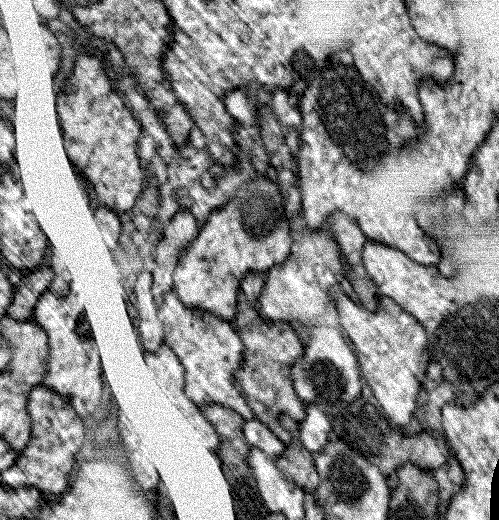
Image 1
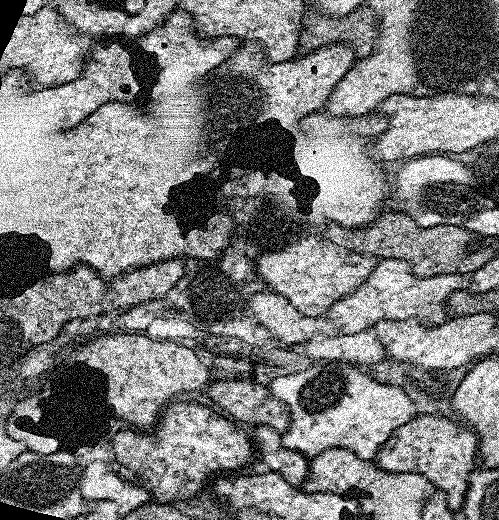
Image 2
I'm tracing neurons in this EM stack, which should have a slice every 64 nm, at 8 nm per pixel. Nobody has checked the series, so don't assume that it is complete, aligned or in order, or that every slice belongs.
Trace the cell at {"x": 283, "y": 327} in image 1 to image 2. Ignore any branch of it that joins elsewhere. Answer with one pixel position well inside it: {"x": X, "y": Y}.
{"x": 444, "y": 250}

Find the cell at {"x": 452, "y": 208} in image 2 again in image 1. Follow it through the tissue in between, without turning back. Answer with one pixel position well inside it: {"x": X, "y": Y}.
{"x": 328, "y": 378}

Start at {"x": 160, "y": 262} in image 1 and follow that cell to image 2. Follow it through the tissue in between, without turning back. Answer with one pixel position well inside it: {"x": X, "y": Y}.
{"x": 275, "y": 310}

